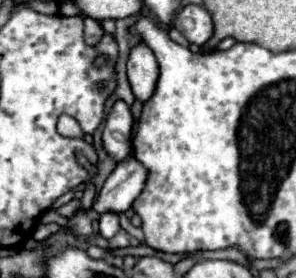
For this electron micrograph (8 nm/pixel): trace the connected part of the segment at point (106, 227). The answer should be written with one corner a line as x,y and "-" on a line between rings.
108,211
108,213
102,213
102,215
100,215
100,233
102,233
106,239
114,237
114,235
118,233
118,229
120,229
118,213

